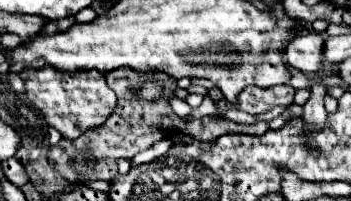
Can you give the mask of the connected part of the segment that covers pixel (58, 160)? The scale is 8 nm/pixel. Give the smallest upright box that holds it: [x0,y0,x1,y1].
[49,68,269,182]

